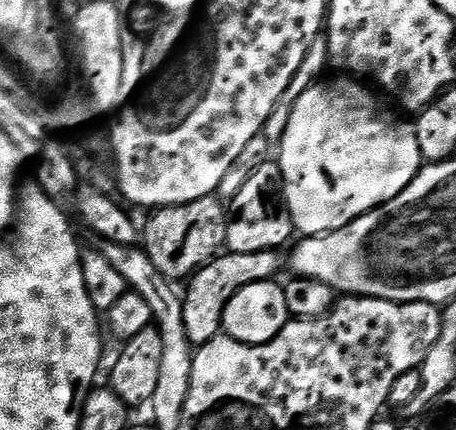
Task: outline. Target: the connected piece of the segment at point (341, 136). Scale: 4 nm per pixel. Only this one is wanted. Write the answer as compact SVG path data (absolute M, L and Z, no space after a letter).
M354 79L342 80L346 81L319 83L300 95L280 142L282 150L276 153L286 184L290 217L295 230L308 237L336 231L360 215L396 199L424 164L413 124L390 117L389 111L382 109L381 103L364 86L357 85L362 83Z

